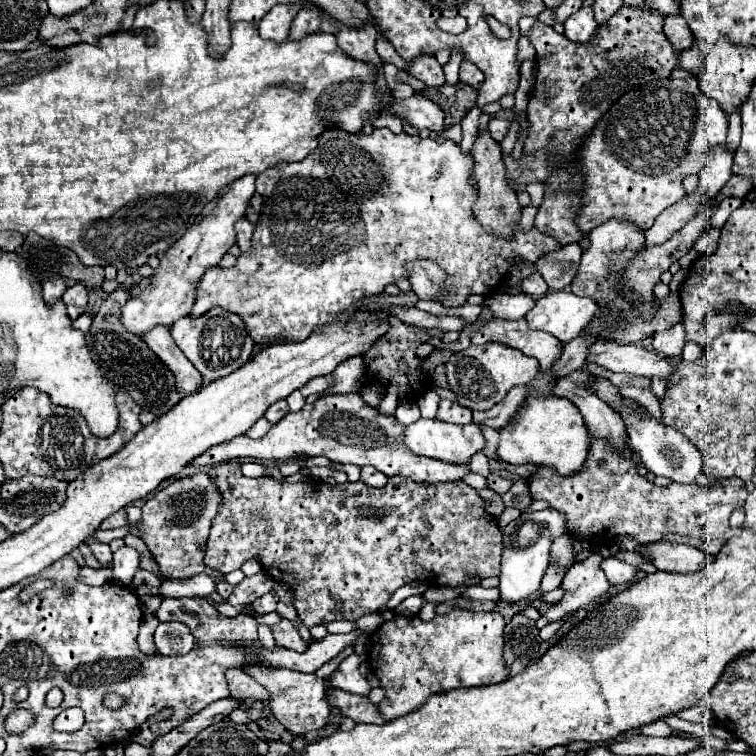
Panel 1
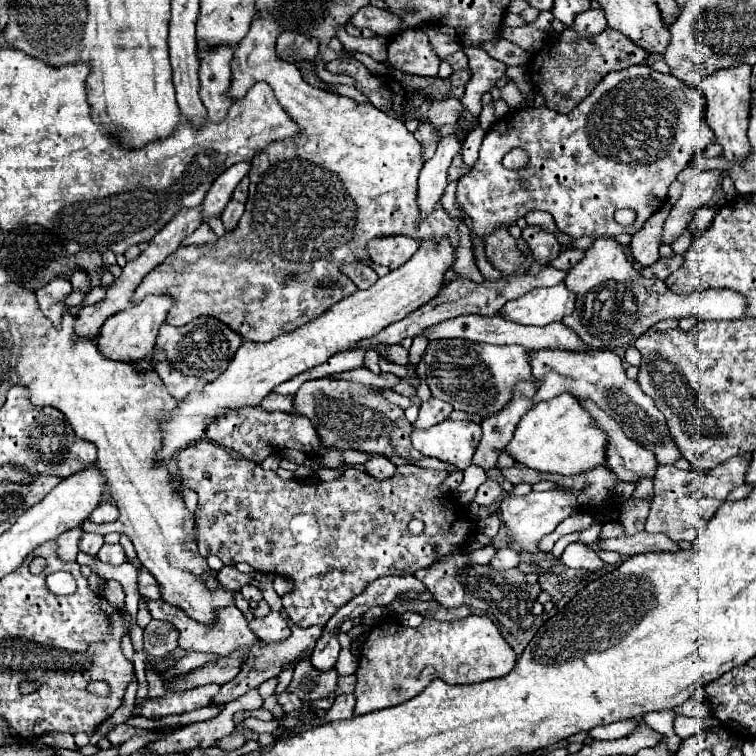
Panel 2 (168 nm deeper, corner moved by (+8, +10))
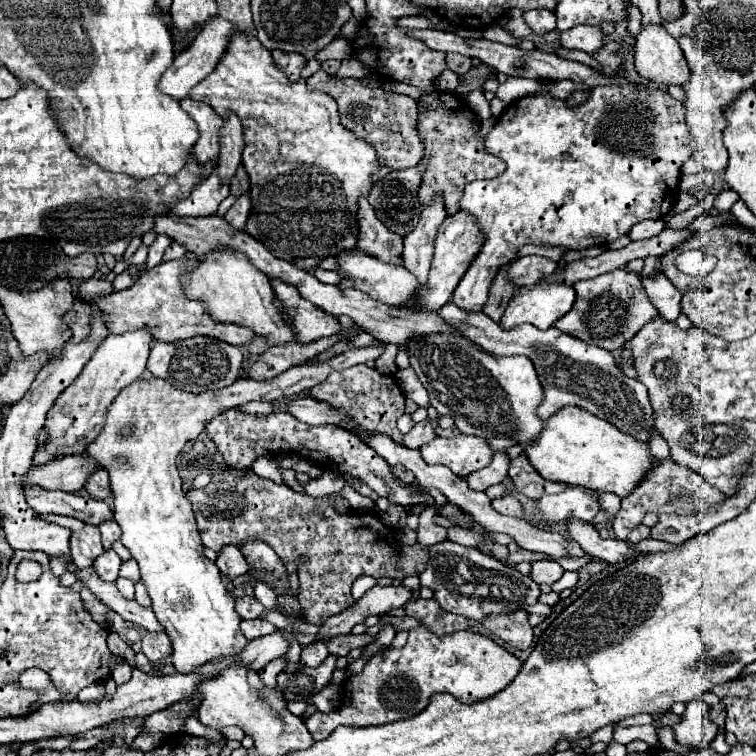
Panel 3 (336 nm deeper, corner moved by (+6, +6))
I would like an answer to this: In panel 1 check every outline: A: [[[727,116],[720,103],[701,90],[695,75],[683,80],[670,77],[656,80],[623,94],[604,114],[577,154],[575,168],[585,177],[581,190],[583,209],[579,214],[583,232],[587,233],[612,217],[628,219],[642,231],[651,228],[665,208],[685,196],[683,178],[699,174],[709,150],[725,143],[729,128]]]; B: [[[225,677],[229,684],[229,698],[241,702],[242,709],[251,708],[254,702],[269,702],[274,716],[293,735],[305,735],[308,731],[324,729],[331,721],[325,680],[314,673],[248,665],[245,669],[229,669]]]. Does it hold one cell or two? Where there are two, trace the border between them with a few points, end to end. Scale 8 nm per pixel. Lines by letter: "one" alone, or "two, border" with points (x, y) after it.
A: one
B: two, border (243, 671), (249, 673), (269, 693), (269, 701)

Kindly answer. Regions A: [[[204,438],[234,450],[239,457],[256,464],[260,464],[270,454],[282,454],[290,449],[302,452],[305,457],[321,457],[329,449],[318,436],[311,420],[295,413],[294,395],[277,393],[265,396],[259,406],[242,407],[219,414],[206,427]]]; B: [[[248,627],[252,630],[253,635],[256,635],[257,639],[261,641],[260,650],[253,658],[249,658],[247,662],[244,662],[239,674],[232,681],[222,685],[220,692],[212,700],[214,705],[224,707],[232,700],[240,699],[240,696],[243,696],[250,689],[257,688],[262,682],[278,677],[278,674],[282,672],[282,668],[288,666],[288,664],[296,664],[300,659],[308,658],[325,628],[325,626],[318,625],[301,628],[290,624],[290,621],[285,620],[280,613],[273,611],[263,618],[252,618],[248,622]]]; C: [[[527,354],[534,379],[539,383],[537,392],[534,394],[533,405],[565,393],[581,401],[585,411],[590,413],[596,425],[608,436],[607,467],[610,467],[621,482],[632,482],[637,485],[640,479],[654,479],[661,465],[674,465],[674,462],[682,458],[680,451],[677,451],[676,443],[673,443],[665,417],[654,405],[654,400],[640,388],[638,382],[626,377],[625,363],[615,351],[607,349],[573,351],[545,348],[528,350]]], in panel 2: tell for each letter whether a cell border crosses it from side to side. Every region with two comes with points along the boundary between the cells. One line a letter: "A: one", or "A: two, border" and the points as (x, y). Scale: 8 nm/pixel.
A: two, border (259, 406), (270, 411), (281, 410), (294, 413)
B: two, border (290, 624), (290, 631), (285, 639), (261, 643)
C: two, border (581, 401), (590, 400), (597, 407), (605, 411), (630, 439), (649, 449), (661, 464)

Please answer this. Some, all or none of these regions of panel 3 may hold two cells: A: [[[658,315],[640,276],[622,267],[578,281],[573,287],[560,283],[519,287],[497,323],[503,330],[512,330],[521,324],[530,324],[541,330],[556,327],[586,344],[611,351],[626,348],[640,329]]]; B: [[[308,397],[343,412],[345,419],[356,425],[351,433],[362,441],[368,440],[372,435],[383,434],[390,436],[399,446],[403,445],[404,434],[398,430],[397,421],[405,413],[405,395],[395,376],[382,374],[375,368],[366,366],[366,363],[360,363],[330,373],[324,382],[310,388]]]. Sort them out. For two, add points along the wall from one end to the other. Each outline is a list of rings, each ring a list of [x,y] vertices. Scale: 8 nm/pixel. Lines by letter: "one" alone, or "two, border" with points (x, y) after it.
A: two, border (573, 287), (575, 300), (569, 310), (554, 326)
B: one

